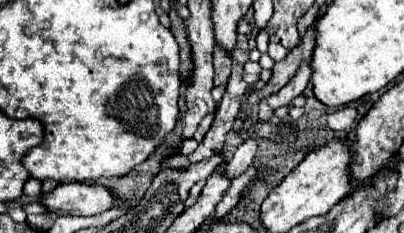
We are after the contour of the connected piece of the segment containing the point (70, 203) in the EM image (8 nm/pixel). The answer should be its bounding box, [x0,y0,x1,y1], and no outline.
[40,183,114,215]

